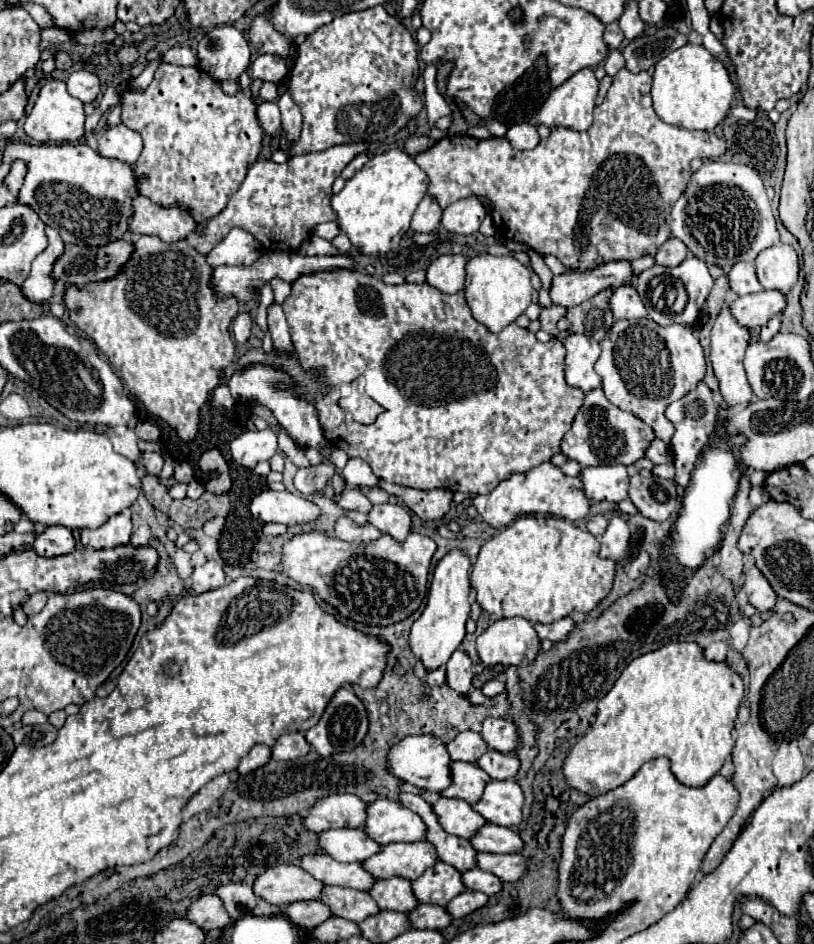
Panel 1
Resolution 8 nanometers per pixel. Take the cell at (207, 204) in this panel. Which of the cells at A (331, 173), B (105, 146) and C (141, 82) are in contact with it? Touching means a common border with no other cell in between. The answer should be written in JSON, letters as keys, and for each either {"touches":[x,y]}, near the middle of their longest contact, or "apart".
{"A":{"touches":[233,194]},"B":{"touches":[140,136]},"C":{"touches":[151,80]}}

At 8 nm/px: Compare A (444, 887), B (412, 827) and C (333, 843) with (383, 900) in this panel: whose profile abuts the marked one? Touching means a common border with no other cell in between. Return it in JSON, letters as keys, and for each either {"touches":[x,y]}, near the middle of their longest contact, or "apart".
{"A":{"touches":[414,893]},"B":"apart","C":"apart"}

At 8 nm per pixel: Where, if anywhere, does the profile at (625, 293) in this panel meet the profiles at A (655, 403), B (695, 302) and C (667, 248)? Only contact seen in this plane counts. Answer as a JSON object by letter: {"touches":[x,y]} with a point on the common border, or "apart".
{"A":{"touches":[631,319]},"B":{"touches":[641,300]},"C":"apart"}

